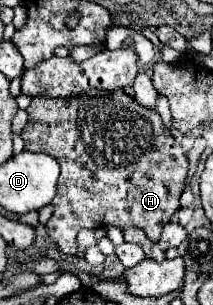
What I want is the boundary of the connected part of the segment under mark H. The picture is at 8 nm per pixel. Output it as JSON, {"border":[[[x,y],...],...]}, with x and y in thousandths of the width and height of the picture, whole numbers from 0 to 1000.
{"border":[[[413,295],[404,308],[329,321],[150,321],[122,367],[131,407],[103,433],[122,492],[235,505],[291,551],[282,616],[244,656],[254,702],[216,734],[225,774],[282,826],[357,833],[347,793],[385,748],[545,741],[582,754],[638,741],[667,748],[704,787],[732,793],[751,780],[761,741],[789,734],[845,682],[836,656],[883,577],[883,505],[854,492],[817,433],[761,407],[732,361],[629,334],[582,295]]]}

